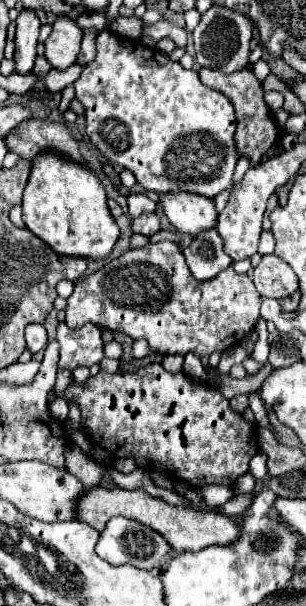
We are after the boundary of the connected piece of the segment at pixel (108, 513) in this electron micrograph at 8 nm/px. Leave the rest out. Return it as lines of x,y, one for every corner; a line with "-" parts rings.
92,487
86,489
78,499
76,499
76,507
74,507
74,519
80,523
88,523
90,527
94,527
98,533
104,531
106,523
112,517
126,517
132,521
138,521
142,525
152,527
154,531
158,531
162,537
168,539
168,543
172,543
172,547
178,553
196,553
204,547
210,545
230,545
238,539
240,535
240,527
236,523
232,523
230,517
218,515
218,513
202,513
202,511
194,511
190,507
176,507
176,505
168,505
162,499
150,497
144,491
126,491
120,487
114,489
104,489
104,487

